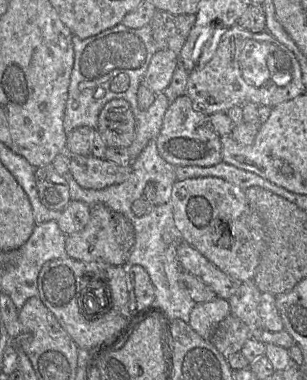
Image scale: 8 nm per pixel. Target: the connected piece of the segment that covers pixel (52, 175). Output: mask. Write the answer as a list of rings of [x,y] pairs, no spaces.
[[[47,164],[35,169],[35,182],[41,203],[50,210],[62,211],[70,202],[69,184],[65,177],[59,175],[53,164]]]

